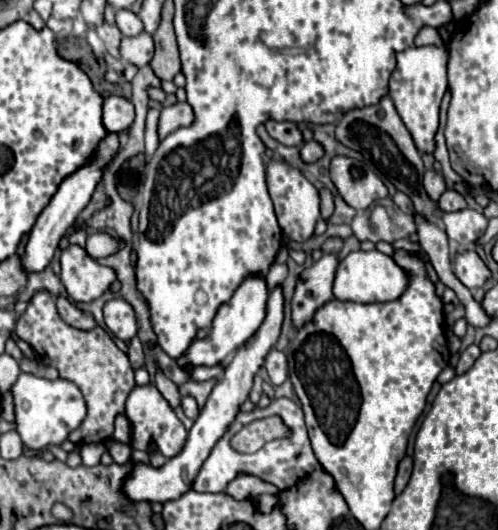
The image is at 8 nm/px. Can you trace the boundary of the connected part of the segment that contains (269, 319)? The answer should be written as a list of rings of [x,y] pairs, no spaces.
[[[275,286],[269,294],[269,302],[267,302],[267,316],[263,320],[263,324],[259,326],[259,330],[235,352],[235,356],[231,358],[231,362],[225,368],[225,376],[223,380],[213,388],[203,412],[199,414],[199,418],[195,420],[193,428],[189,430],[187,442],[183,446],[183,452],[177,454],[175,458],[167,460],[163,468],[153,468],[147,464],[135,464],[131,476],[125,480],[125,494],[129,500],[151,500],[151,502],[167,502],[167,500],[175,500],[177,496],[183,496],[185,492],[191,490],[193,480],[201,468],[201,464],[205,462],[205,458],[209,456],[209,452],[213,450],[215,442],[225,434],[225,430],[229,428],[229,424],[235,420],[235,414],[239,412],[239,404],[243,404],[249,396],[251,384],[253,384],[253,376],[257,374],[257,370],[263,366],[265,356],[271,352],[271,348],[277,344],[279,334],[281,334],[281,324],[283,324],[283,290],[281,286]]]

